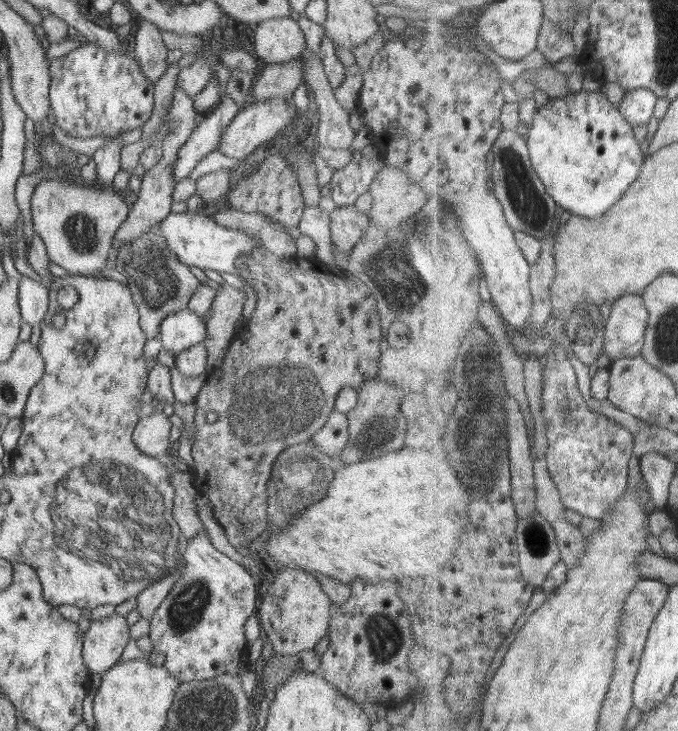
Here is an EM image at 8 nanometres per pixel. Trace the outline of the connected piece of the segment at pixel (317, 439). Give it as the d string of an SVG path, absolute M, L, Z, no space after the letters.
M334 409L330 413L328 420L323 425L323 428L320 428L320 431L316 432L316 435L310 439L317 445L317 447L320 450L328 454L328 456L330 456L333 459L333 458L342 458L344 449L347 448L349 437L350 434L347 414L337 412Z

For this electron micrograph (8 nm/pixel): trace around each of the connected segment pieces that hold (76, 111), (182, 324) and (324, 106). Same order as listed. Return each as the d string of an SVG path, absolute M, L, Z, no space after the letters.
M83 40L80 47L65 56L50 59L50 108L64 132L86 138L98 135L118 135L142 126L152 114L155 102L155 84L144 76L139 62L122 51L108 51L96 43Z
M188 308L170 313L160 323L159 338L162 341L162 348L176 357L182 350L205 341L208 333L206 327L202 316Z
M304 48L300 55L306 70L303 72L306 83L314 91L315 102L319 106L320 122L317 140L322 148L348 149L354 142L355 132L350 126L350 117L334 96L325 70L320 60L320 52Z

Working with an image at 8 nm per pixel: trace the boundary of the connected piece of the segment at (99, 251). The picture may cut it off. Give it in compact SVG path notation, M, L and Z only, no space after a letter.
M52 176L36 184L31 198L33 228L46 247L49 262L58 264L74 276L104 277L105 269L112 255L114 236L122 223L128 218L128 206L122 199L124 193L110 187L84 186L82 183L63 183Z

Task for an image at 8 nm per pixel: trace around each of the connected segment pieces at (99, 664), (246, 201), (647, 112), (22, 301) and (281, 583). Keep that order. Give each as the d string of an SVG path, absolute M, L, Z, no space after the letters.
M116 612L108 617L99 620L91 620L88 630L83 633L83 660L90 674L105 673L118 663L119 658L124 651L130 639L130 626L126 618Z
M280 153L268 154L256 172L244 176L232 185L226 196L230 206L242 212L264 212L285 227L298 226L305 202L293 168Z
M639 88L626 91L624 99L620 104L620 110L628 120L634 123L634 127L647 126L654 116L661 96L650 88Z
M20 276L17 301L23 322L31 327L40 325L47 316L49 298L48 283Z
M281 568L274 582L262 590L263 600L257 614L276 654L289 657L300 651L313 650L328 632L334 609L316 575L298 568Z

